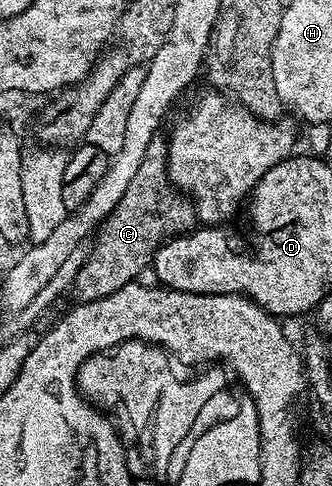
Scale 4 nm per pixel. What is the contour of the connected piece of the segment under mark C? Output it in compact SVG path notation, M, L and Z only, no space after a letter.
M155 137L144 153L144 161L136 169L120 205L112 209L96 234L93 236L94 248L89 248L86 260L76 273L72 282L72 292L78 303L87 303L108 297L124 285L135 282L142 270L154 262L154 255L169 239L177 235L189 235L199 226L198 211L189 195L178 190L168 173L166 156L167 140Z

